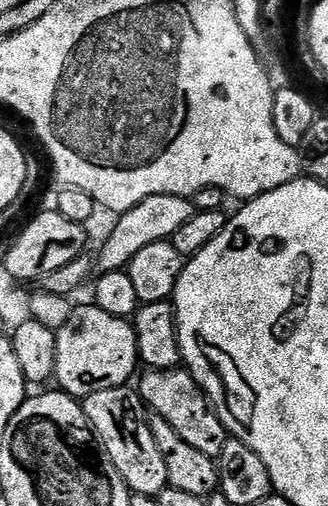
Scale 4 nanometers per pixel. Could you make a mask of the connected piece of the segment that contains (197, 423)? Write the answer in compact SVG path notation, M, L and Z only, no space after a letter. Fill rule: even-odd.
M184 368L148 370L145 375L138 385L138 393L149 411L162 416L162 420L166 420L166 424L170 424L170 428L190 444L190 448L198 448L198 452L206 452L206 456L219 459L230 435L194 376Z

